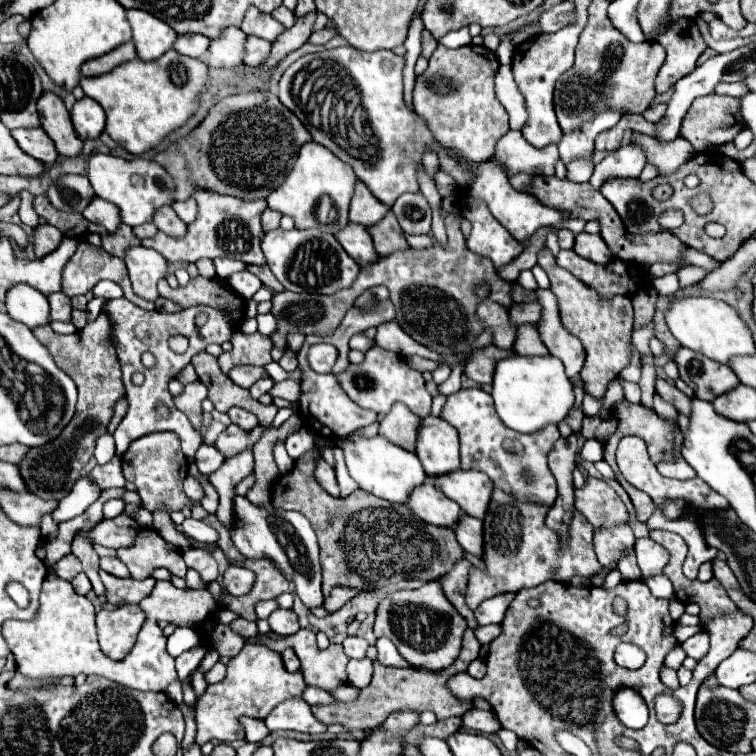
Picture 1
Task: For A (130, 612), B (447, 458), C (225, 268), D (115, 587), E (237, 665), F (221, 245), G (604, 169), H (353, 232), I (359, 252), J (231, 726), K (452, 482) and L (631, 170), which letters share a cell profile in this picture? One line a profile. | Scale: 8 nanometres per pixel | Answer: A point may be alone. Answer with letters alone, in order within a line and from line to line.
A
B
C
D
E J
F
G L
H I
K

